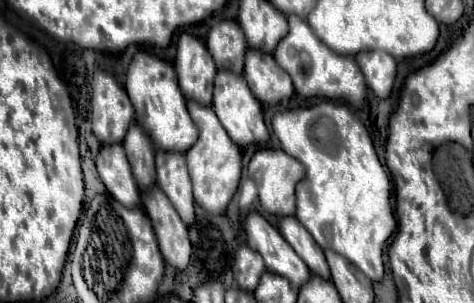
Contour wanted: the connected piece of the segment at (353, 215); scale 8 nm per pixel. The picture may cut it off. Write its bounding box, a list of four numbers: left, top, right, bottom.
[273,101,395,281]

